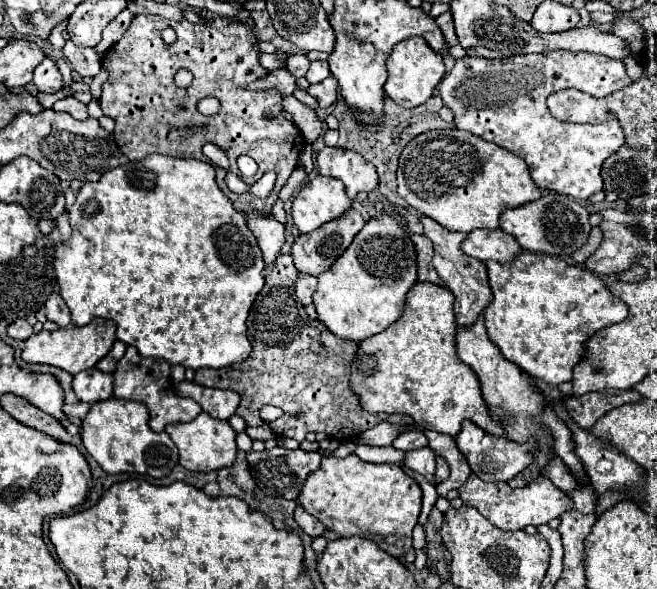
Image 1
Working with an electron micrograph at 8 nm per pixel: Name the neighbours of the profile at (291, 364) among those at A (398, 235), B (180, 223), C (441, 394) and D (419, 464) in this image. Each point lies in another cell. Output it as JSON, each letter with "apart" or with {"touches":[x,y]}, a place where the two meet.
{"A":{"touches":[335,334]},"B":{"touches":[246,332]},"C":{"touches":[353,391]},"D":"apart"}

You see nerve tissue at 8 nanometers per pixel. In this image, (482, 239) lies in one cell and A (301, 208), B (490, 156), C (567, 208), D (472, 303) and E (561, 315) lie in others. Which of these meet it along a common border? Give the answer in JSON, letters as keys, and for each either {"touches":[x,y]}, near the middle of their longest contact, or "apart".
{"A":"apart","B":{"touches":[483,228]},"C":{"touches":[512,237]},"D":{"touches":[469,254]},"E":{"touches":[505,263]}}

